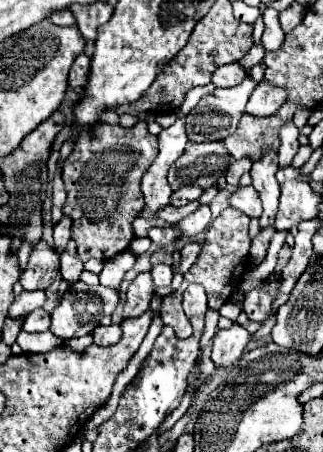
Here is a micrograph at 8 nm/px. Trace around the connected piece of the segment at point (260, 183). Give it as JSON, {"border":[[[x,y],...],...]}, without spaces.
{"border":[[[267,151],[263,159],[253,163],[251,177],[253,187],[259,193],[259,199],[263,201],[263,213],[259,217],[259,227],[271,227],[275,221],[277,205],[279,205],[279,183],[275,179],[277,173],[277,153]]]}

